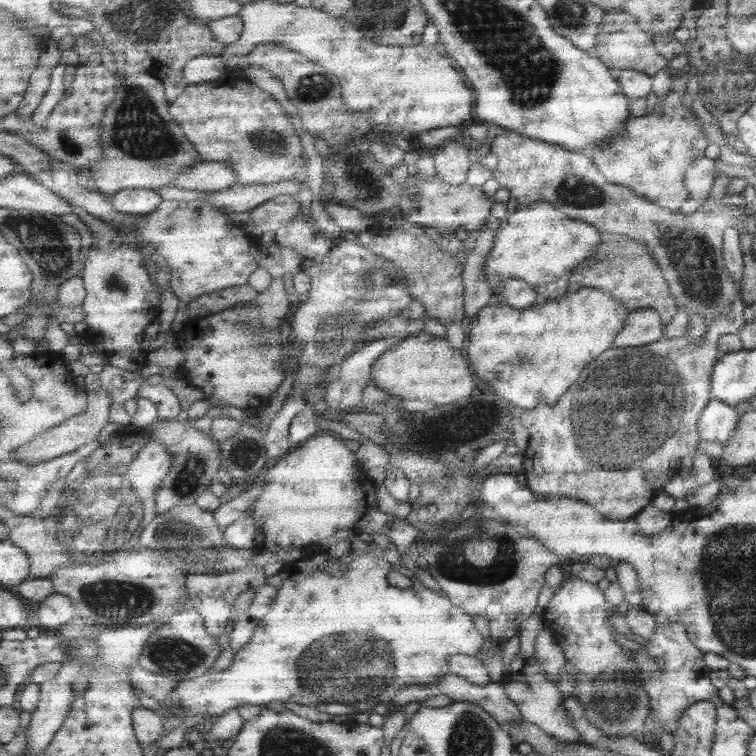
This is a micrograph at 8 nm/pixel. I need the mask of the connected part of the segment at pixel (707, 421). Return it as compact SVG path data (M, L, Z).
M710 398L698 419L700 440L720 445L728 443L736 432L739 417L740 412L734 407L716 398Z

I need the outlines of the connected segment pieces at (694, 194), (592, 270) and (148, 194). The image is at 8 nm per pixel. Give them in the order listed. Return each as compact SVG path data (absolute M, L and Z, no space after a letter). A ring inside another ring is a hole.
M694 159L694 163L686 169L686 174L684 174L684 186L688 190L690 199L700 203L700 205L708 200L710 189L718 178L720 165L718 160Z
M600 232L602 243L591 254L598 263L581 268L581 264L574 267L569 275L569 282L578 282L580 288L594 288L610 294L616 298L629 312L638 309L651 309L658 313L662 322L667 325L672 317L678 312L678 305L674 297L670 295L670 288L666 279L662 276L659 266L647 248L620 235L610 235Z
M129 189L111 196L112 204L124 214L148 215L156 212L164 198L154 190Z

